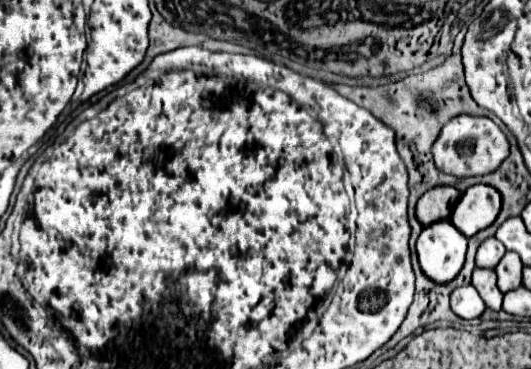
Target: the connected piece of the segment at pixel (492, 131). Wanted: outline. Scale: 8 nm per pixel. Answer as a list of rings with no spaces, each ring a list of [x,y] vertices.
[[[458,114],[444,124],[434,146],[432,146],[434,164],[438,170],[452,174],[456,178],[484,176],[500,168],[500,164],[510,156],[510,144],[498,124],[486,116],[468,116]]]

